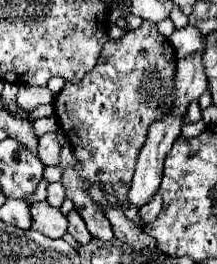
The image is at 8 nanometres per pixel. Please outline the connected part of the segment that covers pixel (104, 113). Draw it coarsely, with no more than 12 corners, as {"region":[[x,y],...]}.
{"region":[[144,21],[56,95],[78,161],[66,199],[114,233],[86,181],[127,202],[148,127],[172,107],[176,57]]}

